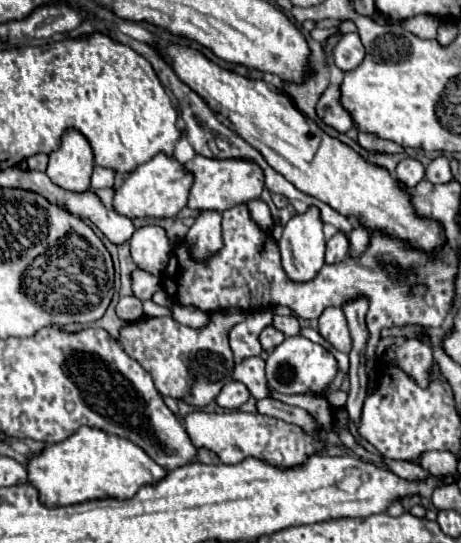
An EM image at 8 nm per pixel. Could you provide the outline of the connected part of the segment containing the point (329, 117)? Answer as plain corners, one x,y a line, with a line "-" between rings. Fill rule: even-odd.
330,63
330,85
328,89
320,95
316,103
316,115
332,129
346,133
348,129
354,127
350,113
340,105
340,83
342,83
342,71

